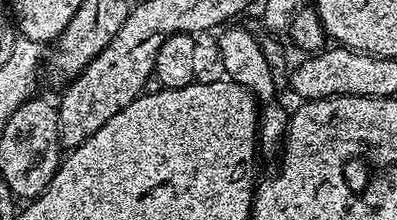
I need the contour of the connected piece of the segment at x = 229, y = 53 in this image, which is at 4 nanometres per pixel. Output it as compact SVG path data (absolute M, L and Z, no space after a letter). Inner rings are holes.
M228 26L219 33L220 64L224 67L223 75L242 86L251 96L255 96L263 107L258 112L258 148L261 153L275 157L281 151L284 135L288 133L289 109L280 104L268 104L276 96L276 80L272 77L272 64L264 53L264 48L244 28ZM224 32L224 33L223 33ZM264 104L268 104L264 108Z

